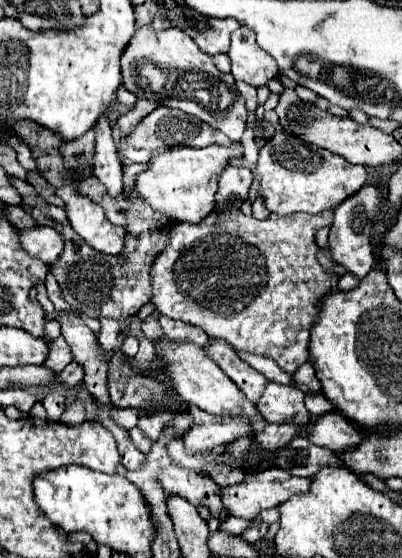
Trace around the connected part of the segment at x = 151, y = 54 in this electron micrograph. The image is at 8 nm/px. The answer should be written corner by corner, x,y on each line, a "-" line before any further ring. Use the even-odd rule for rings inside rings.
151,25
135,31
135,35
129,39
129,43
121,55
121,73
123,73
123,83
125,83
127,91
135,93
137,97
153,99
155,95
151,89
151,75
155,73
155,69
165,71
159,105
175,107
175,109
181,109
195,117
197,117
197,113
201,113
201,119
205,123
223,131
229,139
233,139
233,141
241,139
241,135
245,131
247,109
245,109
243,97
235,89
233,75
229,75
229,73
225,75
225,73
217,71
215,65
211,63
211,57
205,55
187,33
183,33
181,29
175,29
175,27
155,31

